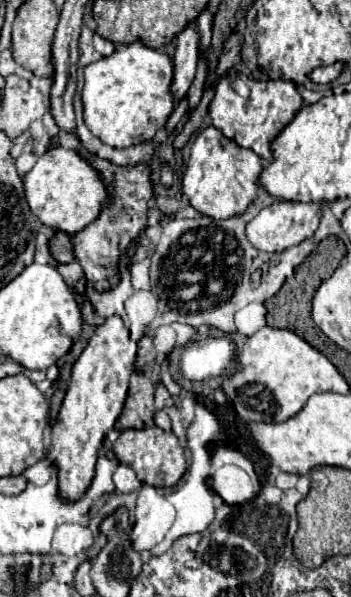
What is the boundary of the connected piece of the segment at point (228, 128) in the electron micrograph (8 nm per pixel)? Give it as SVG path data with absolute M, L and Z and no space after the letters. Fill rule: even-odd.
M220 79L216 87L216 95L210 103L210 119L216 129L220 129L228 139L234 139L240 147L252 149L256 155L260 155L266 161L272 161L272 141L278 137L278 133L294 119L298 109L302 107L302 97L296 89L296 83L292 81L246 81L250 95L242 97L232 89L230 79Z

